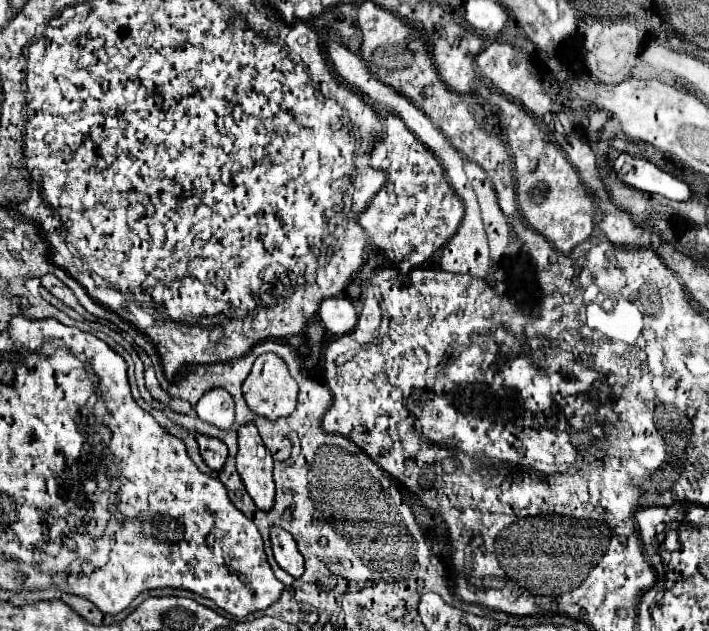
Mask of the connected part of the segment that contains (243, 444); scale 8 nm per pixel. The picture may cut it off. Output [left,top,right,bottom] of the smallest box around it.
[237,423,275,511]

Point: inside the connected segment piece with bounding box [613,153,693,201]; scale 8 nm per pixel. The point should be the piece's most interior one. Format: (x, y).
(638, 173)

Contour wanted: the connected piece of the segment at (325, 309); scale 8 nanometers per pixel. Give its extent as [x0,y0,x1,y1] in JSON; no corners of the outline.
[319,297,357,335]

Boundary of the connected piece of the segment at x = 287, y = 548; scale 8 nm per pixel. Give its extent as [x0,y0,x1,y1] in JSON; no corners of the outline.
[269,527,303,577]

